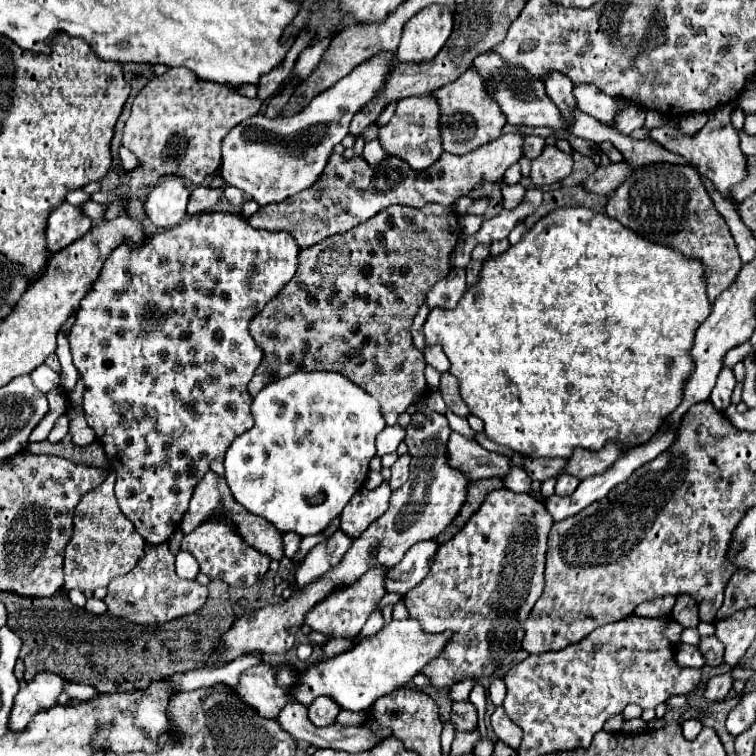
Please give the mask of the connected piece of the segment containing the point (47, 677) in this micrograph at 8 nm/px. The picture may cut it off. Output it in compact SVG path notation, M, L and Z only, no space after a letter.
M38 673L26 687L22 687L14 699L10 711L8 729L22 731L28 721L38 713L56 705L56 697L62 693L66 679L54 673Z

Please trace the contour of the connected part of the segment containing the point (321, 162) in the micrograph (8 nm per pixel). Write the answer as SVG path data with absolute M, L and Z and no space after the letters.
M382 51L360 63L360 67L340 79L334 87L314 97L300 113L280 119L254 115L246 119L246 123L236 125L222 143L224 181L248 193L260 207L268 203L280 203L312 187L322 175L334 145L338 145L348 135L348 127L356 111L362 111L384 89L394 65L396 53Z

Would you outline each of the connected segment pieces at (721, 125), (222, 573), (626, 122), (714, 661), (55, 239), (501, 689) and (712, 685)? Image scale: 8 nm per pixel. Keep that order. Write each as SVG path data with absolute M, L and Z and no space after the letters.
M724 105L724 107L718 107L716 111L710 113L708 117L708 123L694 135L684 135L680 133L678 129L678 117L670 117L662 127L658 129L652 129L650 131L650 139L656 141L658 145L674 151L674 153L680 153L684 155L696 169L700 175L708 177L714 187L724 195L724 197L730 197L730 187L740 183L744 177L748 177L748 169L746 169L746 155L742 153L740 149L740 143L738 143L738 131L732 127L730 123L730 113L734 111L734 105Z
M224 517L210 519L190 535L184 535L182 549L198 559L200 573L206 573L210 579L220 579L232 587L252 587L264 577L272 561L268 555L262 555L254 551L248 543L244 543L238 531L232 527L232 523L226 521Z
M628 105L622 113L616 115L616 129L620 133L632 133L634 129L642 127L646 119L646 109L640 105Z
M702 637L700 651L706 657L706 663L710 667L718 667L724 661L724 643L720 643L716 637Z
M62 203L60 207L52 209L48 217L48 229L46 229L48 251L56 253L64 249L66 245L84 237L90 227L92 227L92 221L82 213L80 207Z
M498 677L498 679L494 679L494 683L492 683L490 689L488 689L488 701L490 701L494 707L498 707L498 705L502 705L504 695L506 695L506 687L504 687L502 677Z
M724 673L724 675L712 677L712 679L708 681L708 687L706 687L706 699L708 699L708 701L724 699L724 697L728 695L728 691L732 689L732 685L734 685L732 673Z

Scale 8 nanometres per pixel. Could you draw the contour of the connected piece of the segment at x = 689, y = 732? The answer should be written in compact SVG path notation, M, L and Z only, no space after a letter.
M688 719L688 721L684 721L684 723L682 723L684 737L686 737L686 739L696 739L698 733L702 731L702 727L704 727L704 725L702 725L698 719Z

